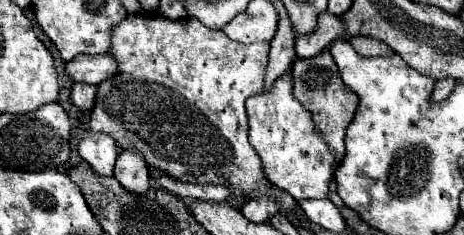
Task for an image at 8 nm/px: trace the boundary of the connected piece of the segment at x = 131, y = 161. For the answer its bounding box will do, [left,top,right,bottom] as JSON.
[115,150,149,192]

